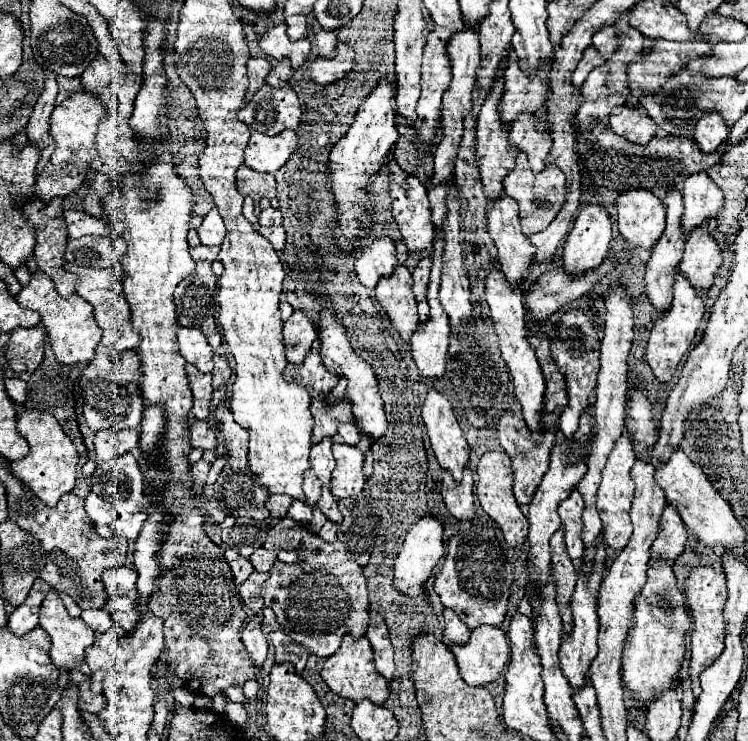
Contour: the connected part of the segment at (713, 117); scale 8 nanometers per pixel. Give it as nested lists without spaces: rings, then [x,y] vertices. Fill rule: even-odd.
[[[710,112],[706,114],[694,132],[694,140],[698,144],[698,148],[706,154],[716,152],[718,146],[728,138],[728,128],[726,122],[722,120],[722,116],[718,112]]]

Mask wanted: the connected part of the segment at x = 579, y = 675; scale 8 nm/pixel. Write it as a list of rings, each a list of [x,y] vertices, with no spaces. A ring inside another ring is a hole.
[[[602,538],[598,540],[598,550],[596,550],[596,558],[590,570],[590,576],[584,578],[582,574],[578,576],[578,584],[572,596],[572,616],[574,616],[574,630],[570,634],[570,638],[562,640],[560,646],[560,668],[564,672],[564,676],[568,678],[572,688],[582,688],[586,684],[588,678],[588,668],[592,664],[592,660],[596,658],[596,636],[598,636],[598,616],[596,616],[596,594],[600,588],[600,580],[602,580],[602,572],[604,572],[604,544]]]

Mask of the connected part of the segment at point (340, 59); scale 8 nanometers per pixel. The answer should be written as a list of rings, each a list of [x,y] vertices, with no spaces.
[[[340,43],[340,49],[337,48],[336,56],[333,58],[316,58],[308,72],[310,78],[318,84],[330,84],[336,82],[340,78],[344,78],[346,74],[350,74],[354,70],[356,64],[356,52],[352,46]]]

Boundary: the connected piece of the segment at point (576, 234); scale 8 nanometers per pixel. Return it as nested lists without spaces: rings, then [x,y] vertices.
[[[584,206],[564,242],[564,272],[568,276],[580,276],[594,270],[608,256],[610,240],[610,214],[602,206]]]

